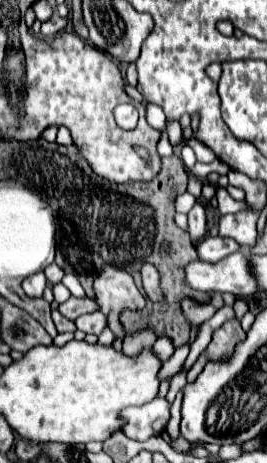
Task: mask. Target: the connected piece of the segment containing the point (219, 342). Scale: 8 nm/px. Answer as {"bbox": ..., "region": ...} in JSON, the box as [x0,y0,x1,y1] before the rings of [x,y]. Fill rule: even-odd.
{"bbox":[187,318,245,382],"region":[[[237,318],[225,322],[221,328],[217,328],[213,332],[213,338],[211,338],[209,346],[205,348],[205,352],[197,358],[197,362],[187,372],[187,382],[193,382],[209,360],[217,360],[217,358],[229,356],[233,352],[235,344],[241,342],[243,338],[245,338],[245,332],[243,332],[243,328],[241,328],[241,324],[239,324]]]}

